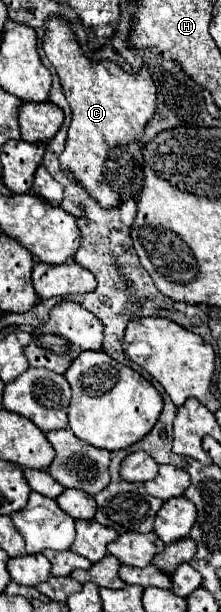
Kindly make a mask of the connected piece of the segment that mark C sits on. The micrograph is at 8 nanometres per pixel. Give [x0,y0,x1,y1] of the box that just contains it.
[42,16,156,208]

